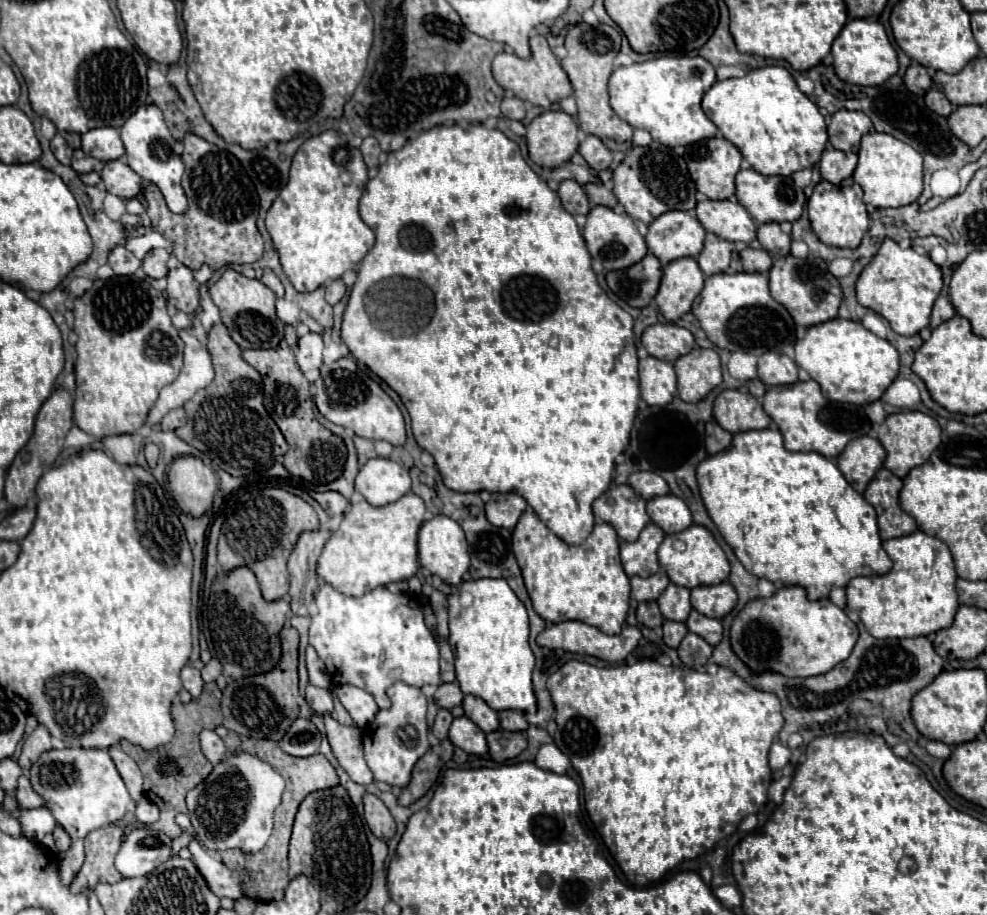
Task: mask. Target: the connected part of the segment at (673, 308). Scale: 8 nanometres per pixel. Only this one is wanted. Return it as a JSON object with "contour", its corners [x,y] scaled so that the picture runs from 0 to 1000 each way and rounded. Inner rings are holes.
{"contour":[[[692,281],[688,285],[680,285],[672,296],[670,314],[664,322],[670,344],[676,351],[688,351],[694,342],[700,340],[700,333],[710,320],[712,309],[714,301],[704,282]]]}

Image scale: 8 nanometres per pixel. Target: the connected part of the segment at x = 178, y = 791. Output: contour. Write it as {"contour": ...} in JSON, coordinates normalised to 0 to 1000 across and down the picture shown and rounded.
{"contour":[[[210,746],[208,753],[206,753],[206,762],[204,764],[196,764],[191,770],[183,770],[177,768],[173,779],[175,779],[175,786],[177,786],[177,805],[173,812],[169,814],[163,814],[161,819],[157,819],[155,823],[147,823],[145,819],[133,814],[133,812],[127,812],[123,810],[125,814],[125,821],[129,825],[133,825],[139,834],[141,834],[141,827],[143,827],[143,845],[147,849],[147,869],[153,878],[157,878],[163,886],[163,895],[153,902],[161,908],[165,908],[167,913],[171,913],[173,917],[181,915],[185,908],[183,904],[177,899],[177,893],[181,889],[189,889],[189,882],[187,882],[187,867],[191,862],[196,862],[198,858],[202,858],[204,854],[210,851],[210,847],[216,843],[216,836],[210,832],[210,827],[206,825],[204,821],[204,814],[202,814],[202,801],[206,797],[218,797],[224,792],[224,775],[222,775],[222,768],[216,764],[216,762],[208,762],[208,755],[216,755],[216,760],[220,760],[220,766],[224,766],[224,755],[220,751],[220,746]]]}

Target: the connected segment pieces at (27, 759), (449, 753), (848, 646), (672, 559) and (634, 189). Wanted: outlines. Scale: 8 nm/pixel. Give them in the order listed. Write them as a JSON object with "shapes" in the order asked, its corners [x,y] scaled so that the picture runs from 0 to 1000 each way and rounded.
{"shapes":[[[[37,792],[37,797],[23,812],[19,836],[31,838],[40,830],[40,825],[46,823],[46,821],[50,821],[50,819],[54,819],[52,816],[52,803],[48,801],[48,797],[44,792]]],[[[449,808],[447,812],[443,812],[441,816],[437,816],[422,834],[418,840],[418,849],[414,854],[414,858],[408,862],[408,867],[404,869],[404,880],[416,880],[422,873],[427,873],[443,854],[447,838],[457,832],[459,827],[459,812],[455,808]]],[[[791,642],[777,655],[759,657],[741,683],[741,705],[763,731],[781,731],[797,740],[822,740],[856,722],[870,696],[868,683],[840,655],[820,657],[814,642]]],[[[700,574],[692,583],[676,585],[668,596],[666,607],[668,607],[668,617],[674,622],[680,637],[692,639],[696,644],[704,644],[710,639],[728,639],[737,633],[739,626],[739,613],[733,600],[724,591],[720,580],[716,580],[712,574]]],[[[660,156],[658,161],[639,161],[635,172],[621,187],[621,200],[621,211],[635,235],[656,246],[676,231],[704,228],[704,200],[698,193],[692,172],[686,172],[678,161],[668,156]]]]}

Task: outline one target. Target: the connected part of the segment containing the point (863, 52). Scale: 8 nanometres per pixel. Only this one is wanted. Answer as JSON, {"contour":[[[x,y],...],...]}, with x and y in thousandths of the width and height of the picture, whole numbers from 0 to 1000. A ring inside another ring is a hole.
{"contour":[[[862,21],[858,27],[852,32],[850,40],[844,45],[842,54],[846,62],[846,78],[848,82],[866,93],[893,93],[901,84],[905,84],[911,78],[911,67],[909,67],[909,56],[905,54],[897,30],[887,23],[887,21]]]}

